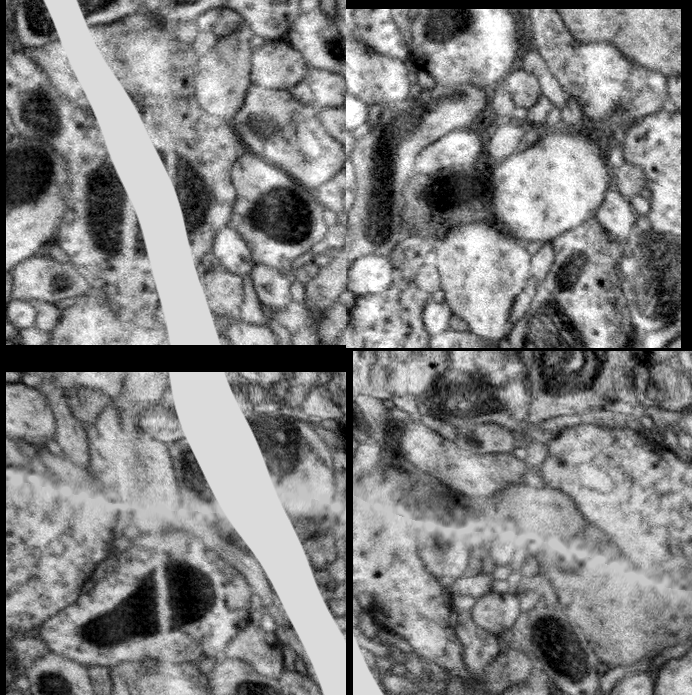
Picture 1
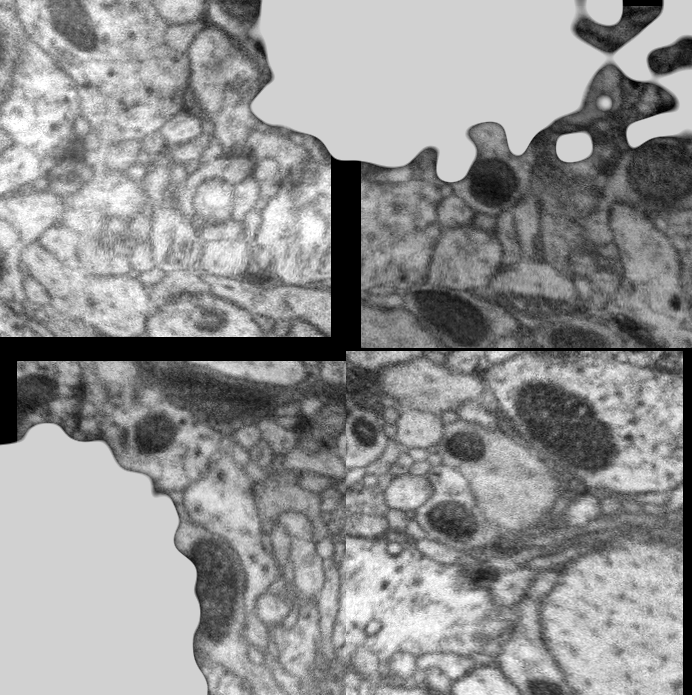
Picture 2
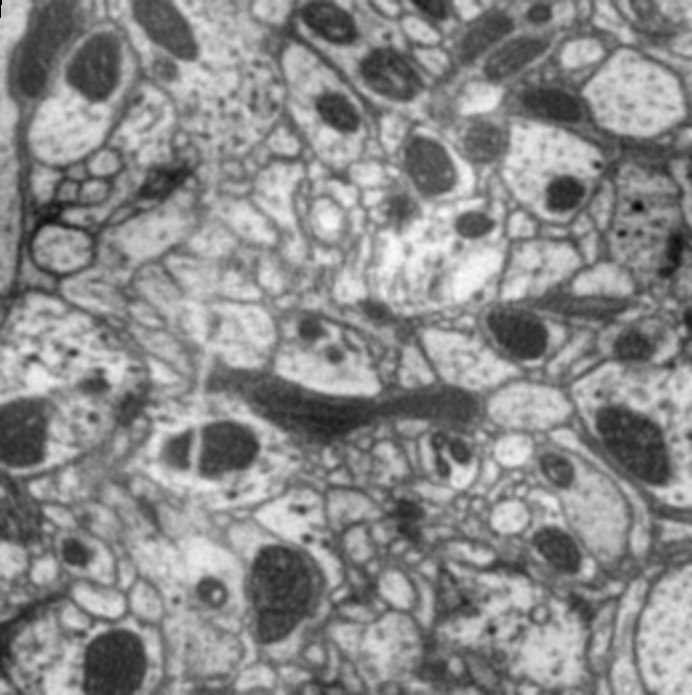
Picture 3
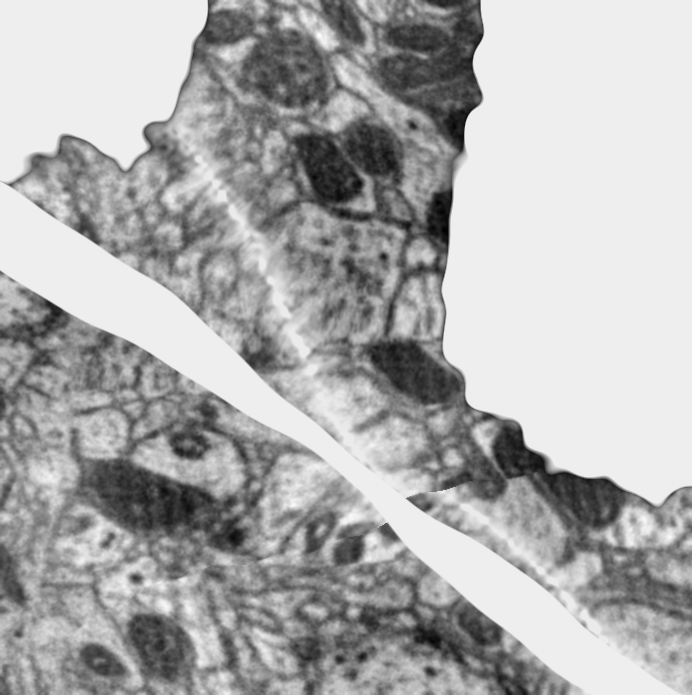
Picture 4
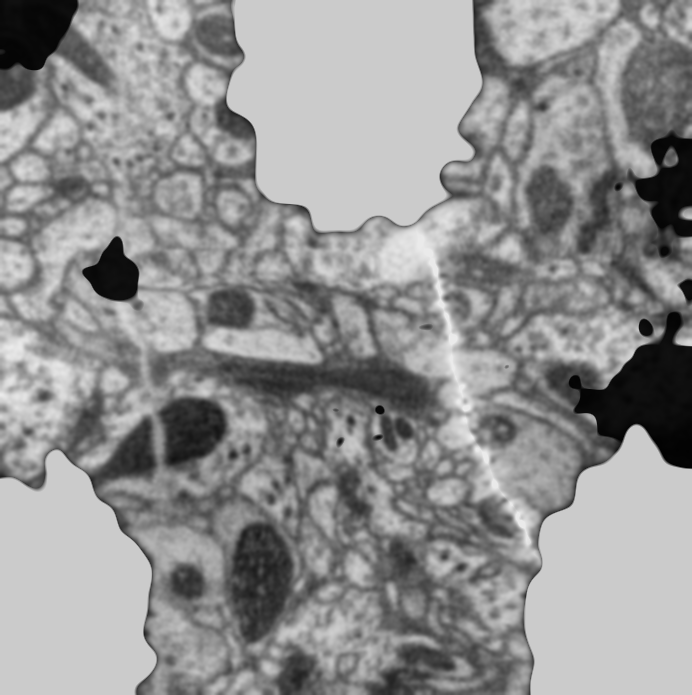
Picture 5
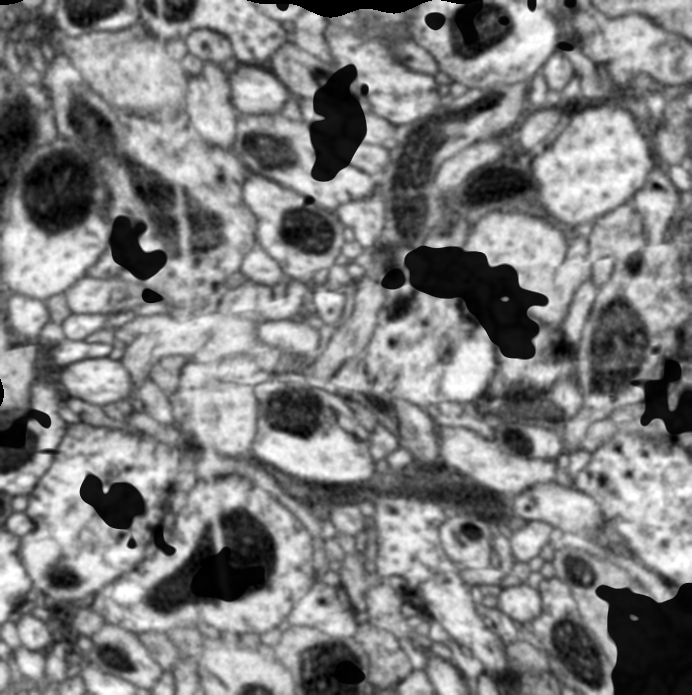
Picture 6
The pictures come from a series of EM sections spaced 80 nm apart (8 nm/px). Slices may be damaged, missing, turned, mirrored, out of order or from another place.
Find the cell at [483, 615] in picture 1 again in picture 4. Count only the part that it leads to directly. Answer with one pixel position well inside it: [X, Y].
[442, 588]

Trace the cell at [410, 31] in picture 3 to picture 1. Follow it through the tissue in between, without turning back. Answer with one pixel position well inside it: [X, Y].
[350, 113]

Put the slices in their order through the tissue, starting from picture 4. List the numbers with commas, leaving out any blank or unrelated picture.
4, 2, 3, 5, 6, 1

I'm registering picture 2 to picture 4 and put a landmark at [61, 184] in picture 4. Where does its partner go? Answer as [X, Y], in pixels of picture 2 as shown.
[69, 107]

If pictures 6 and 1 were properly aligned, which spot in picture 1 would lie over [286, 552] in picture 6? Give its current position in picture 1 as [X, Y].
[226, 596]

